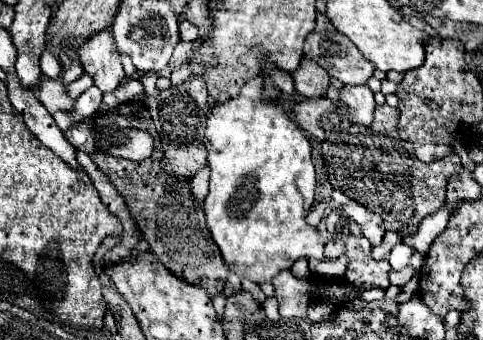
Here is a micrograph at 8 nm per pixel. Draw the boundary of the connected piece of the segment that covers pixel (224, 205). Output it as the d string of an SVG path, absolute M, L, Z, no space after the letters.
M255 77L247 81L239 97L231 97L211 107L205 127L207 163L211 167L209 195L205 197L207 227L213 241L219 245L225 261L235 261L237 275L253 283L271 281L283 269L289 269L299 257L325 259L325 241L317 227L307 225L305 217L315 197L315 167L311 161L311 145L299 125L283 111L281 105L271 103L263 95L265 79Z

